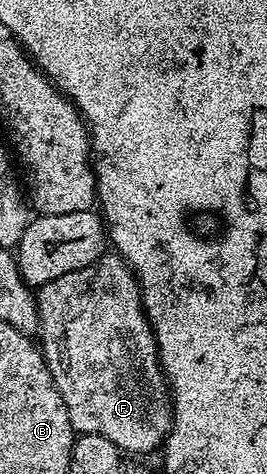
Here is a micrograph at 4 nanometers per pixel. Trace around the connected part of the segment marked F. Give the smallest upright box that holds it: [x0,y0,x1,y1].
[36,254,172,454]

